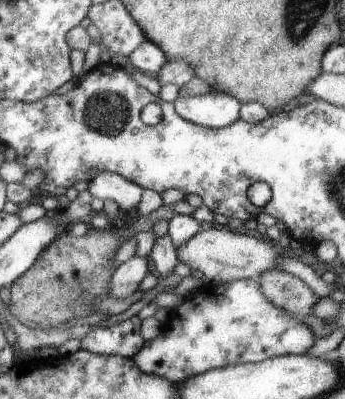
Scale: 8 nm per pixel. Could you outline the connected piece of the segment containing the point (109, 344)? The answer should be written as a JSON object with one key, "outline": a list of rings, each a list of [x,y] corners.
{"outline":[[[132,316],[109,329],[96,329],[81,340],[80,346],[96,354],[132,358],[145,345],[140,327],[142,319]]]}

